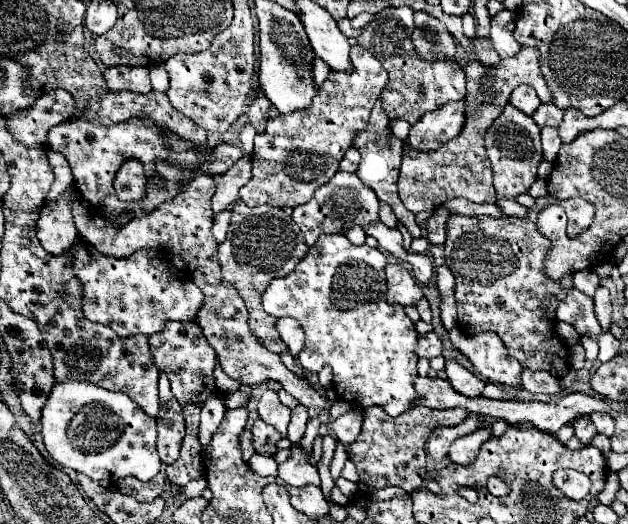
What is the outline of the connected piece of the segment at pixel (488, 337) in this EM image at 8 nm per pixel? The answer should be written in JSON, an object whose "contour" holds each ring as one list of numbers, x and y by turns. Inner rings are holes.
{"contour":[[457,326,450,330,450,340,452,344,472,362,474,370,484,376,486,380,490,382,498,382,498,384,504,384,504,386,520,386,520,362,512,356,508,356,508,350,502,342,502,338,496,334,496,332,484,332,482,334,466,334,462,332]]}

